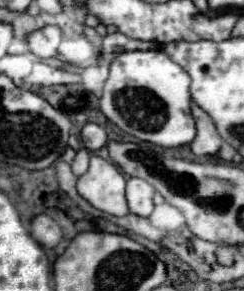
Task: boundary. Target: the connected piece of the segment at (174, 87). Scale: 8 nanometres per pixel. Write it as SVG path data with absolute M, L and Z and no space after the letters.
M123 51L111 63L111 73L101 95L101 111L121 131L141 141L161 147L189 145L195 137L189 83L189 75L163 51Z

